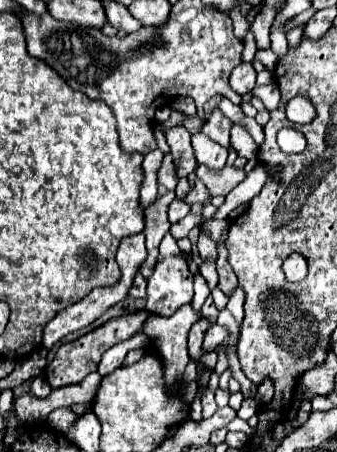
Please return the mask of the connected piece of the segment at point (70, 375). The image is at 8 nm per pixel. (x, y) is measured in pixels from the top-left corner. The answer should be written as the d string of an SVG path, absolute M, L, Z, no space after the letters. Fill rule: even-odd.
M139 311L139 313L129 313L129 315L123 315L123 317L111 319L109 323L105 323L99 329L95 329L95 331L79 337L77 341L61 345L59 351L57 351L57 355L55 355L55 359L45 367L45 379L51 385L51 389L59 389L59 387L65 387L65 385L81 383L89 373L97 371L97 365L99 365L103 353L109 347L113 347L113 345L117 345L117 343L133 337L135 333L139 333L143 321L147 319L147 315L149 315L147 311Z

